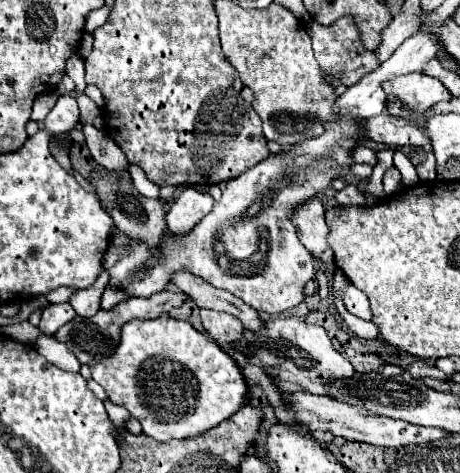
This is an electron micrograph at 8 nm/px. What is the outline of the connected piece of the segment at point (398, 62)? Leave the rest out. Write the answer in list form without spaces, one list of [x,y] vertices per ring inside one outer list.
[[[420,27],[420,31],[414,33],[410,39],[406,39],[396,49],[396,53],[388,61],[384,61],[374,73],[368,73],[356,85],[348,87],[348,91],[338,97],[338,105],[334,107],[338,121],[328,123],[324,135],[294,145],[290,155],[270,155],[268,159],[264,159],[256,167],[248,169],[244,175],[222,183],[220,185],[222,199],[218,203],[214,203],[214,209],[186,237],[176,239],[176,237],[166,235],[166,241],[162,243],[160,251],[158,249],[152,251],[146,245],[134,245],[130,257],[124,257],[114,267],[110,267],[110,283],[128,291],[130,295],[150,297],[150,295],[166,289],[166,285],[170,283],[172,271],[186,267],[192,273],[196,273],[198,277],[202,277],[204,281],[208,281],[210,285],[214,285],[216,289],[224,289],[236,297],[240,297],[244,303],[248,303],[256,311],[266,311],[270,315],[278,315],[278,313],[284,313],[284,311],[296,307],[298,303],[302,303],[306,299],[304,285],[306,285],[306,281],[314,279],[314,259],[300,242],[296,229],[288,217],[288,211],[294,205],[318,196],[330,186],[332,180],[339,178],[338,165],[352,163],[352,147],[358,145],[358,141],[362,139],[362,135],[358,133],[360,131],[358,119],[368,119],[368,117],[374,117],[384,111],[382,83],[388,79],[406,75],[406,73],[416,73],[416,71],[422,73],[424,67],[428,65],[428,61],[436,57],[438,37],[430,31],[432,31],[430,27],[428,29]]]

